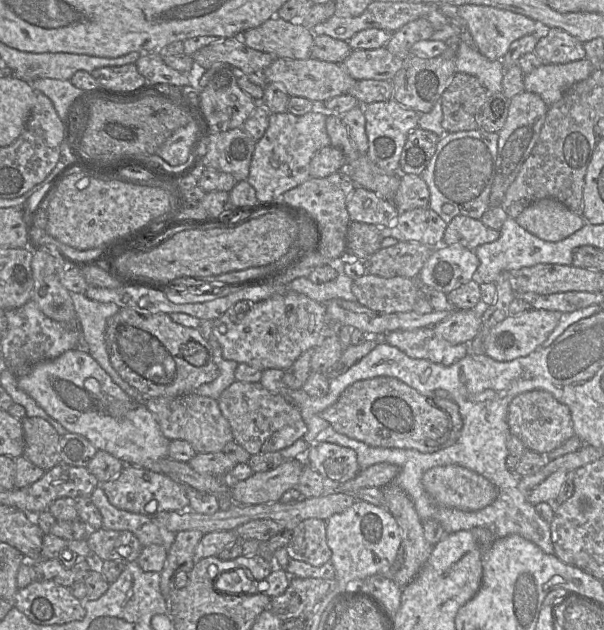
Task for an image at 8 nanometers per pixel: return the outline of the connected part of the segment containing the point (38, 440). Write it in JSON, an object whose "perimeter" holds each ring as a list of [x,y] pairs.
{"perimeter":[[[27,416],[22,419],[22,425],[25,458],[45,471],[62,463],[60,435],[48,421],[41,417]]]}

